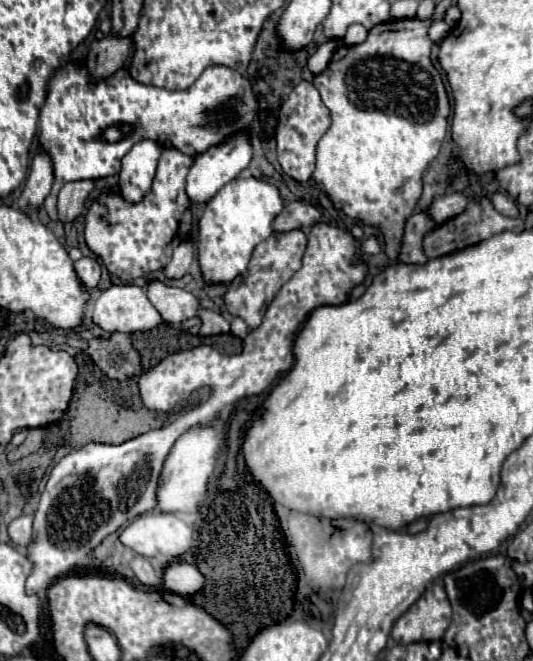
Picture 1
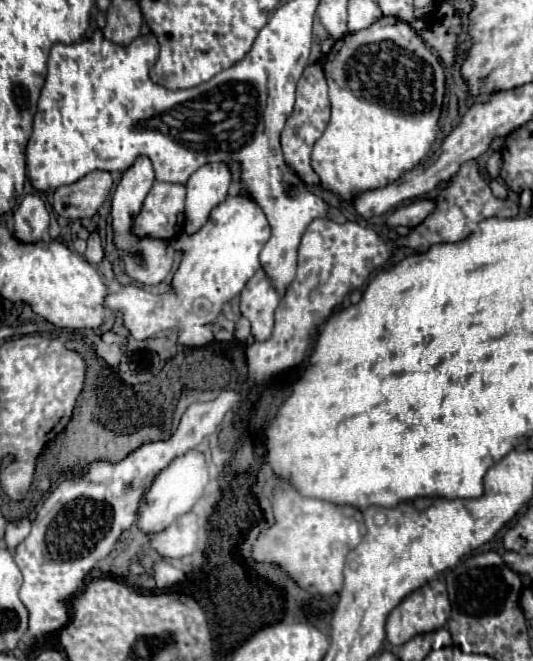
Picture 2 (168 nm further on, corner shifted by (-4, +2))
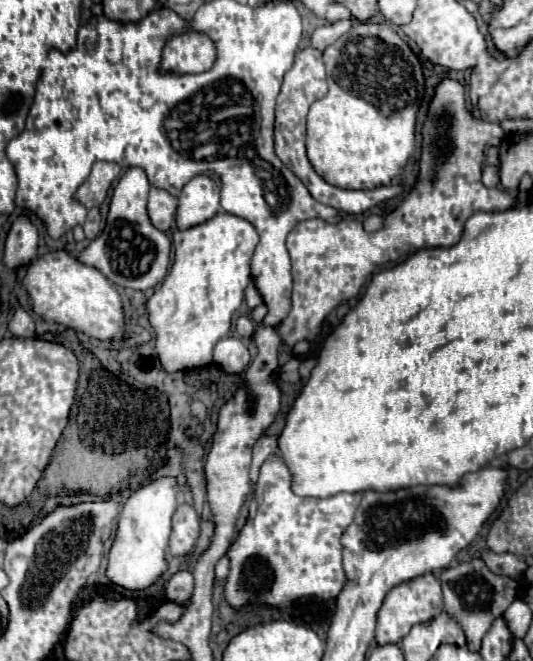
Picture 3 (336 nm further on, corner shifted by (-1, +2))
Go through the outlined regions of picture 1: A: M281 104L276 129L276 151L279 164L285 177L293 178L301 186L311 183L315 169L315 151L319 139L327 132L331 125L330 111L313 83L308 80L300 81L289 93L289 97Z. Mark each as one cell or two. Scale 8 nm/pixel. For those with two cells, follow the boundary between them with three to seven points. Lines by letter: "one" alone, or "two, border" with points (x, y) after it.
A: one

